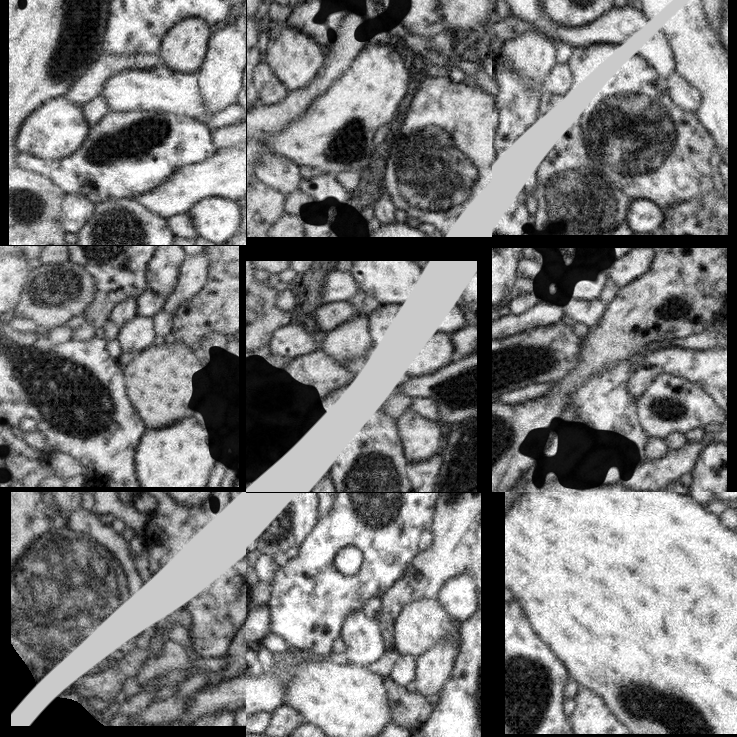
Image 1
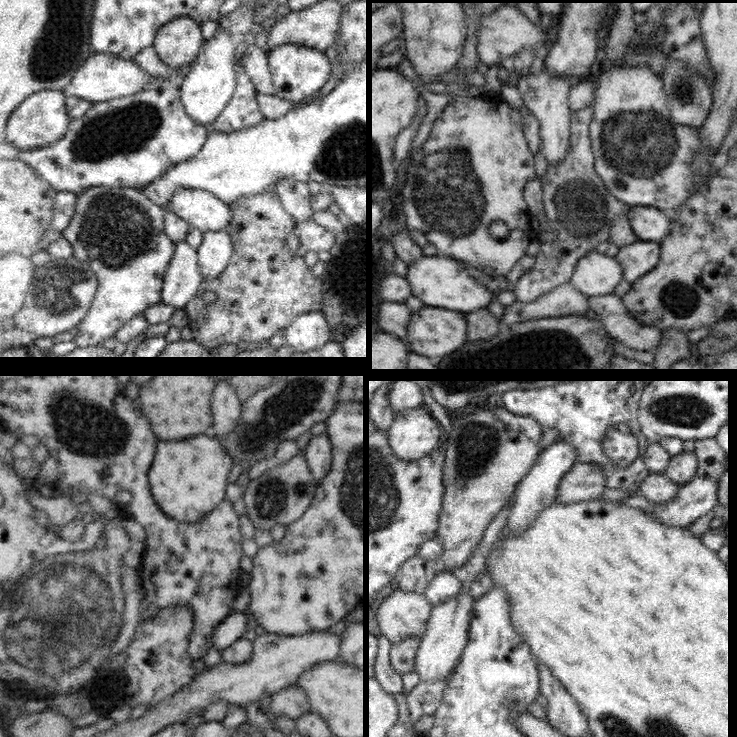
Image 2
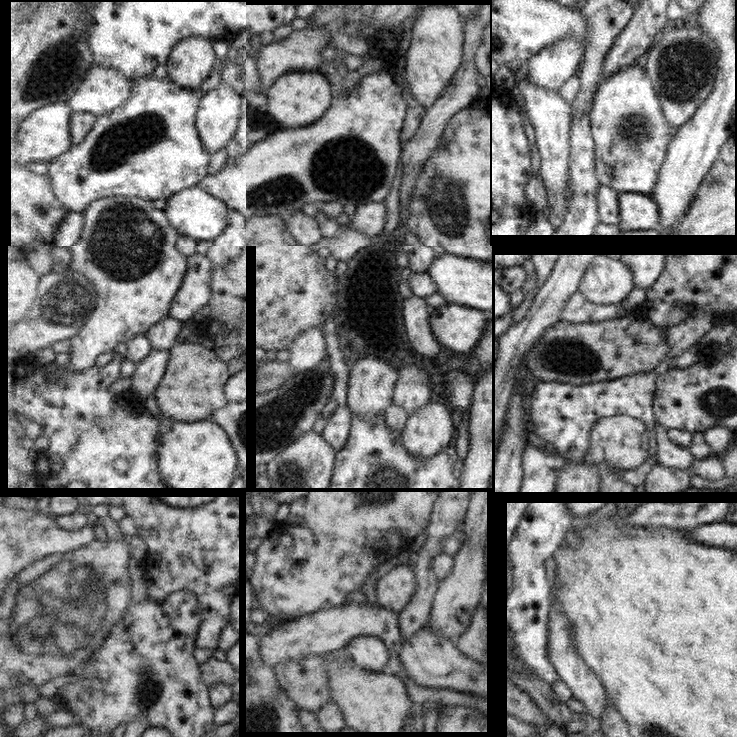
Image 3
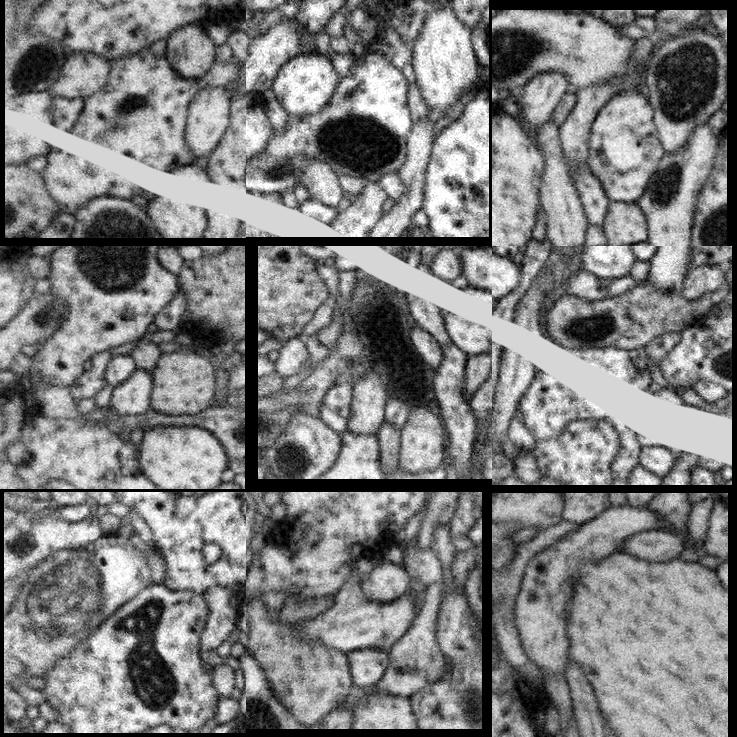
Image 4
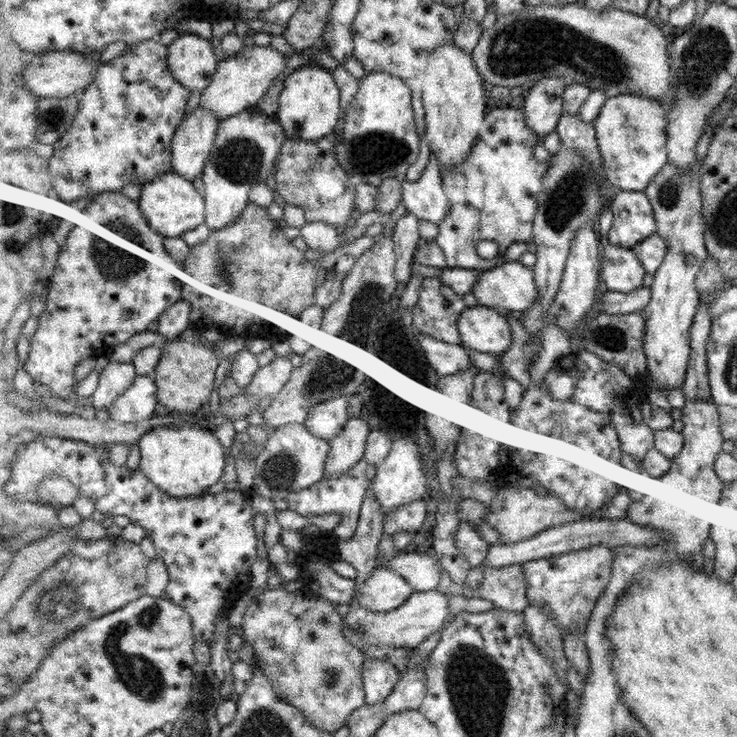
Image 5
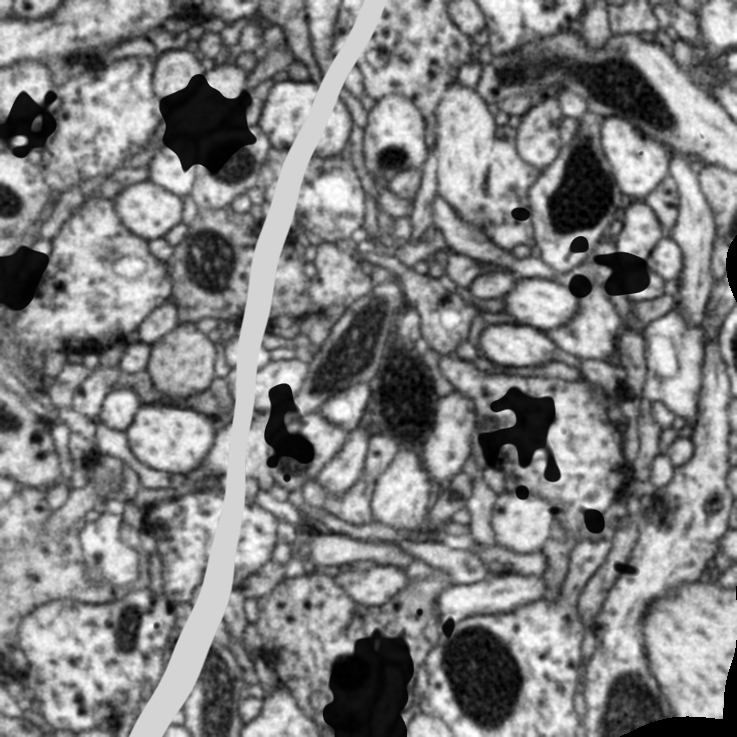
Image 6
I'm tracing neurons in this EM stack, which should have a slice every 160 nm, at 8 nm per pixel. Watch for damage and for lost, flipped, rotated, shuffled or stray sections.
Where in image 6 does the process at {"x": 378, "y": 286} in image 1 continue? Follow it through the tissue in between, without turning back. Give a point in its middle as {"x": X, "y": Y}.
{"x": 537, "y": 302}

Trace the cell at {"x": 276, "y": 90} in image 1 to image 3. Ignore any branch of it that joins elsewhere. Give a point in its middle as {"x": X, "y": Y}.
{"x": 247, "y": 78}

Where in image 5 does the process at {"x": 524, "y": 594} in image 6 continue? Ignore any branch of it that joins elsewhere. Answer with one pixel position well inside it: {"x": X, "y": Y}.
{"x": 408, "y": 627}

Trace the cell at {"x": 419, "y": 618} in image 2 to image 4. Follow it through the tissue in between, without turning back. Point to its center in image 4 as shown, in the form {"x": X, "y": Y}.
{"x": 388, "y": 583}

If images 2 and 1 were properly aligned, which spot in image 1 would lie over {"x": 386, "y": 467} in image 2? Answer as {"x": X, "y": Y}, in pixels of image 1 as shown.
{"x": 390, "y": 479}

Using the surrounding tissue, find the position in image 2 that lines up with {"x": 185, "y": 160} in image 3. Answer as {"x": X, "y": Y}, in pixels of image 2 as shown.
{"x": 171, "y": 146}

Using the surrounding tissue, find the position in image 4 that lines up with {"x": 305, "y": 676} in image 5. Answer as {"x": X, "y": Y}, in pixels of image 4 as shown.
{"x": 293, "y": 672}

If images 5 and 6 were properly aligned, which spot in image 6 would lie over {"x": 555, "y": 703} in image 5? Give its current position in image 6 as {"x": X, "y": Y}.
{"x": 563, "y": 692}

